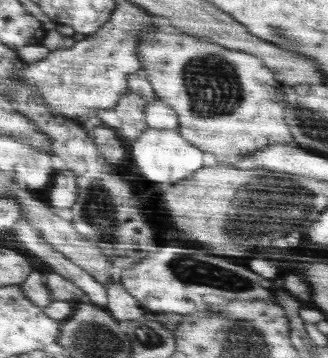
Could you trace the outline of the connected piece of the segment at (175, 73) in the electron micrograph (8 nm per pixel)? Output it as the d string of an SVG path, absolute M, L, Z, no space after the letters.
M156 16L156 30L147 30L139 47L143 75L159 99L170 105L178 115L178 132L189 143L212 153L217 161L239 162L243 155L256 153L267 145L283 145L293 139L291 129L283 121L284 100L282 85L267 71L263 61L254 55L238 52L209 43L173 27L163 16Z

